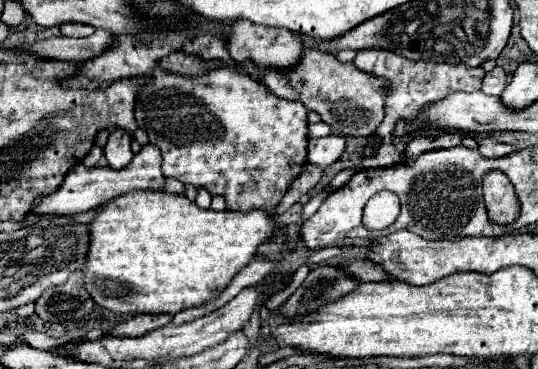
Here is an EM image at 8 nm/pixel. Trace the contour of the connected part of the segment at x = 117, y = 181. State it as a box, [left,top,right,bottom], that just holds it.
[33,144,165,214]

